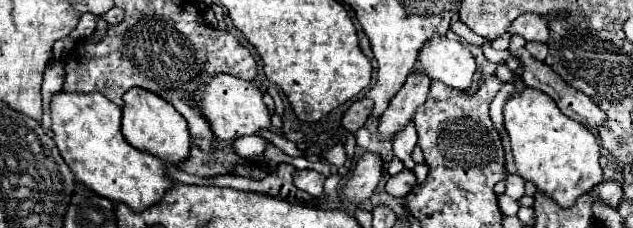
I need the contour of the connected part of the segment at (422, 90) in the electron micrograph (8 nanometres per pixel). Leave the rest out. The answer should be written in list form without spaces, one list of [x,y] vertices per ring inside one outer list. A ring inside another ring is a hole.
[[[413,71],[407,77],[405,85],[399,89],[399,93],[391,99],[391,105],[387,107],[387,111],[381,115],[381,121],[379,121],[381,137],[391,139],[397,131],[405,129],[405,125],[413,119],[419,105],[423,105],[423,101],[427,99],[429,83],[431,81],[429,77],[425,77],[425,73]]]

